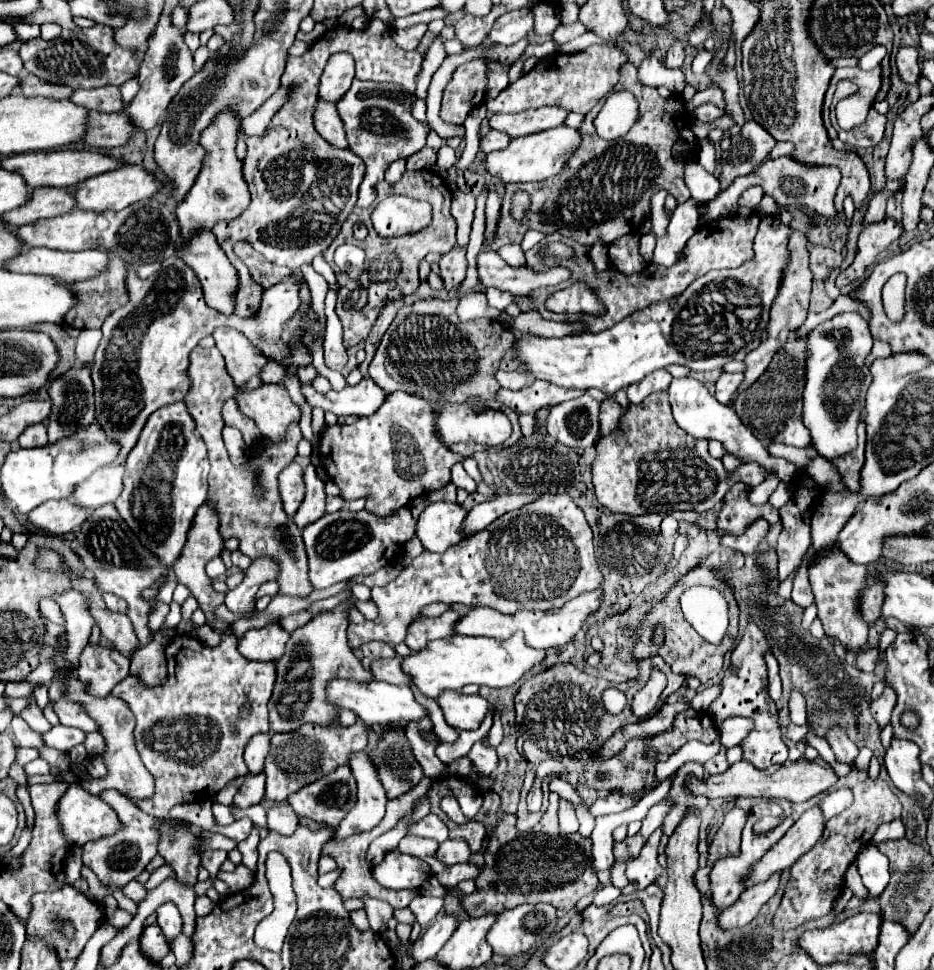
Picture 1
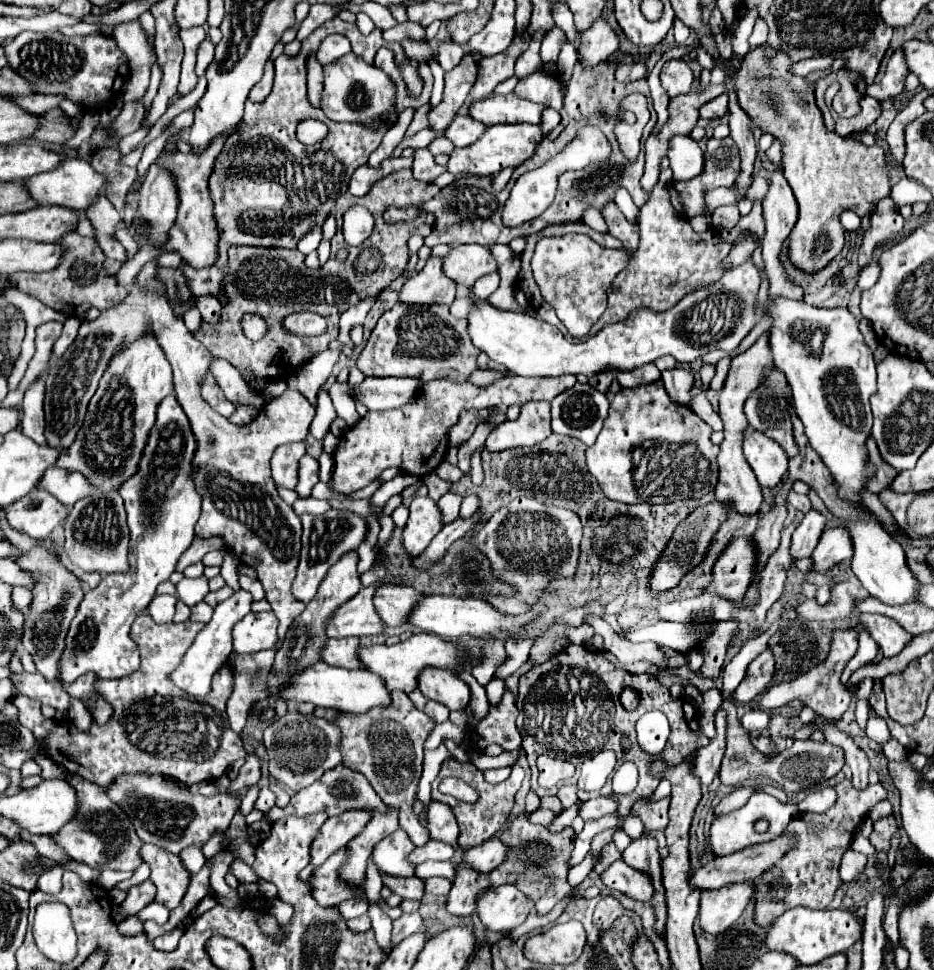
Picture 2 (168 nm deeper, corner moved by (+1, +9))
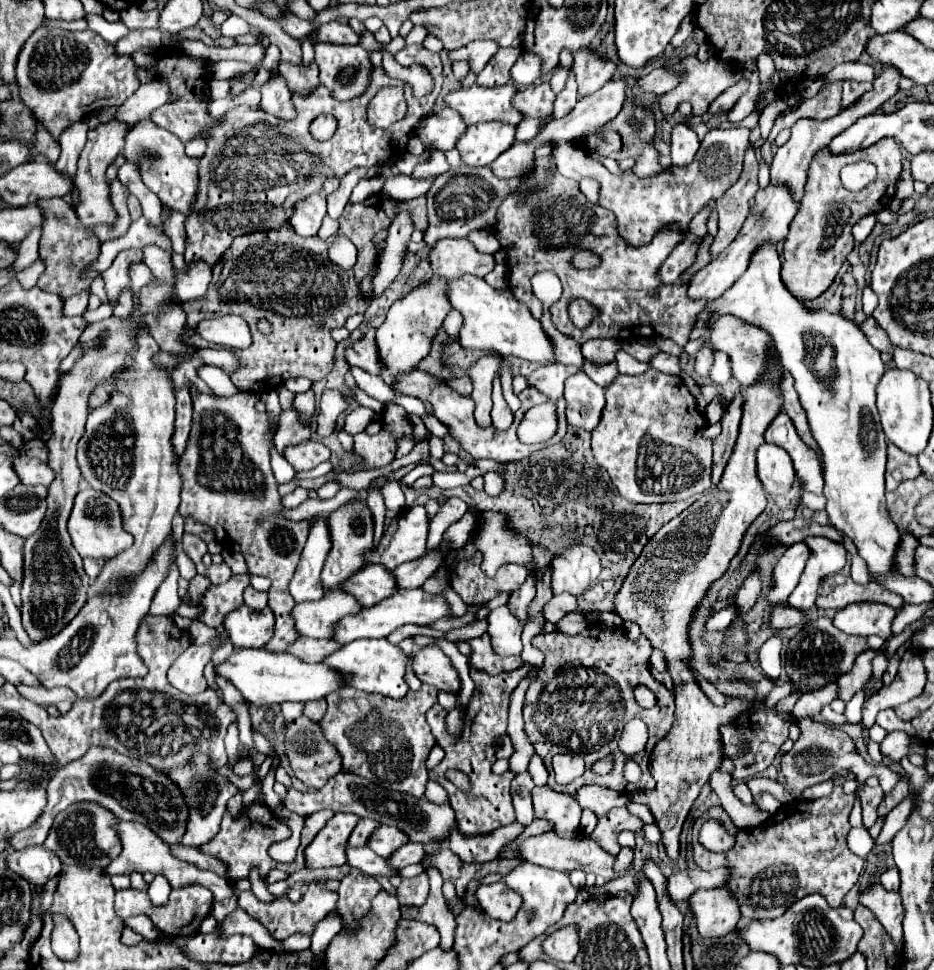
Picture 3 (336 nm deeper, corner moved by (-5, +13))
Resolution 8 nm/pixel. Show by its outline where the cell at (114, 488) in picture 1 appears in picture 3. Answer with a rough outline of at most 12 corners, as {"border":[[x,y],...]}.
{"border":[[20,455],[14,467],[24,485],[46,485],[52,469],[40,459]]}

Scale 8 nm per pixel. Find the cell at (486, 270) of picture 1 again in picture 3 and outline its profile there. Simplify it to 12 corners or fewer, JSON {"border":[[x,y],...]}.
{"border":[[442,239],[428,255],[444,279],[484,277],[494,255],[468,239]]}

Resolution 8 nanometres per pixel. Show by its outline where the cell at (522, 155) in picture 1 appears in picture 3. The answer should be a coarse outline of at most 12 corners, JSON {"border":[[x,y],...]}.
{"border":[[470,125],[456,143],[470,167],[488,167],[516,141],[516,125]]}

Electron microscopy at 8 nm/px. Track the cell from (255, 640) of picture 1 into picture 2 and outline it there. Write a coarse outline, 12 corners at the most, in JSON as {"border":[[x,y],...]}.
{"border":[[272,611],[248,613],[232,629],[236,653],[274,647]]}

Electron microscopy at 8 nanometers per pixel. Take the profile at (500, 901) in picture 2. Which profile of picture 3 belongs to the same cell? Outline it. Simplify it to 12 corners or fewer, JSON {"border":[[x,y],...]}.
{"border":[[504,881],[480,885],[486,915],[512,921],[522,903]]}

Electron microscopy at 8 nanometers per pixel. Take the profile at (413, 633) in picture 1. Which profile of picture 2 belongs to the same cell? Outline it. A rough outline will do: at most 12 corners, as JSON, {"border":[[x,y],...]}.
{"border":[[382,583],[374,609],[386,627],[400,627],[422,593]]}

